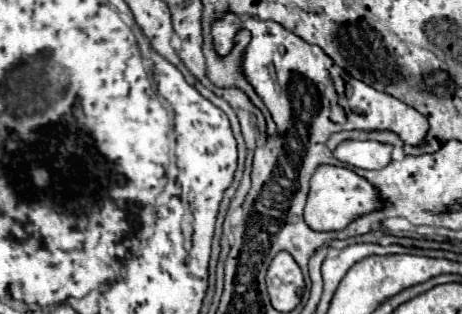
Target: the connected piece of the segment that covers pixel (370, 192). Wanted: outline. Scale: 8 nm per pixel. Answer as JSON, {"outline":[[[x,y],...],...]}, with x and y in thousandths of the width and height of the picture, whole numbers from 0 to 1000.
{"outline":[[[690,525],[673,564],[673,602],[669,602],[656,691],[677,736],[734,736],[747,729],[768,691],[781,691],[825,659],[829,640],[820,634],[820,608],[794,570],[777,564],[751,532]]]}

